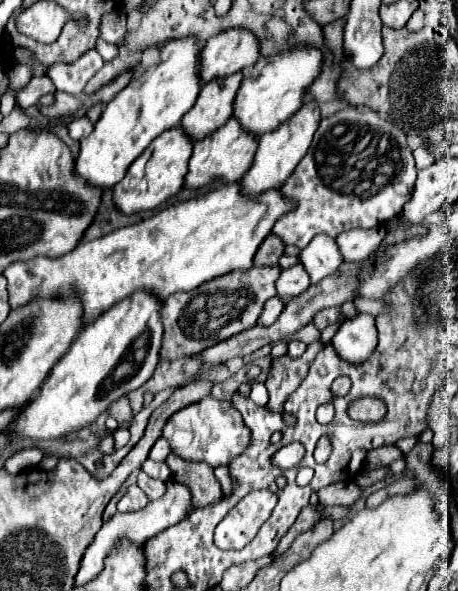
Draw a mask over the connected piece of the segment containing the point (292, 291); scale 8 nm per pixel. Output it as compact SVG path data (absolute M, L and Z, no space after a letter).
M301 264L287 268L281 272L279 280L277 280L277 296L281 300L289 300L293 296L299 296L301 292L305 292L309 288L309 276L305 272L305 268L301 268Z

